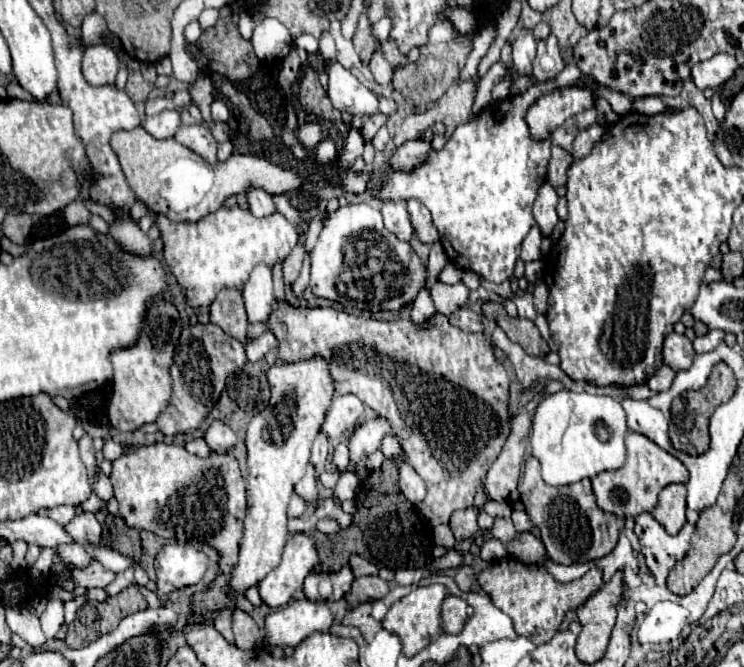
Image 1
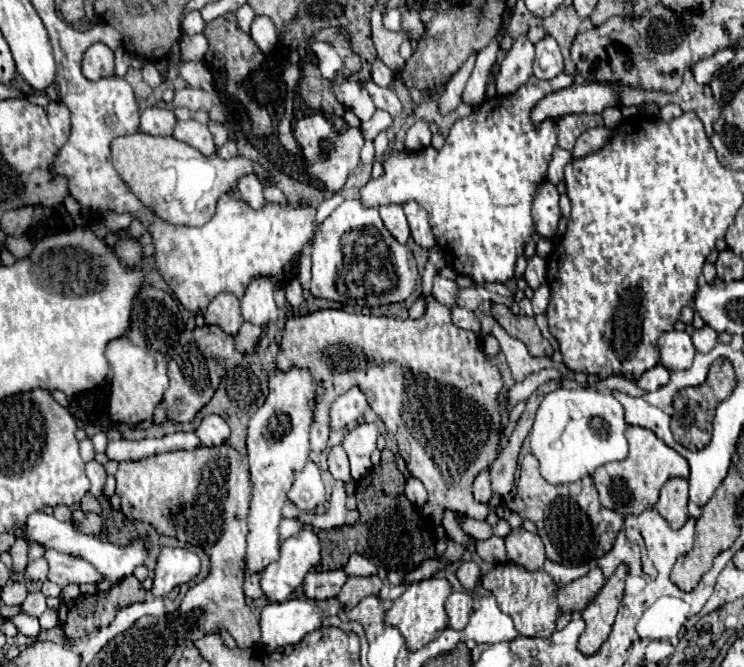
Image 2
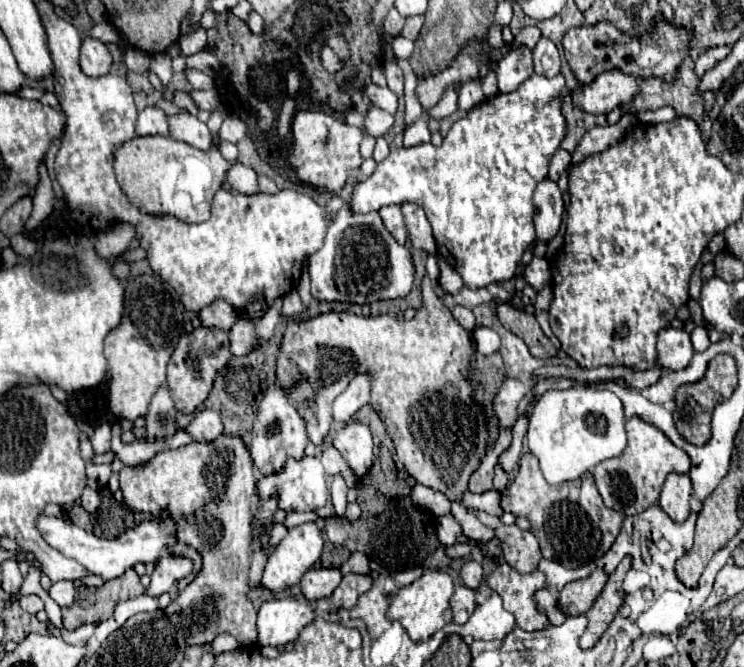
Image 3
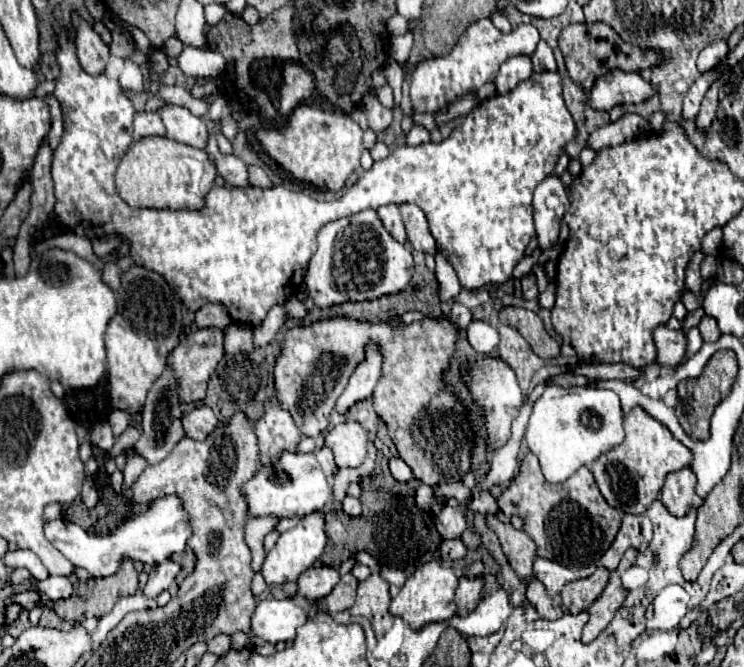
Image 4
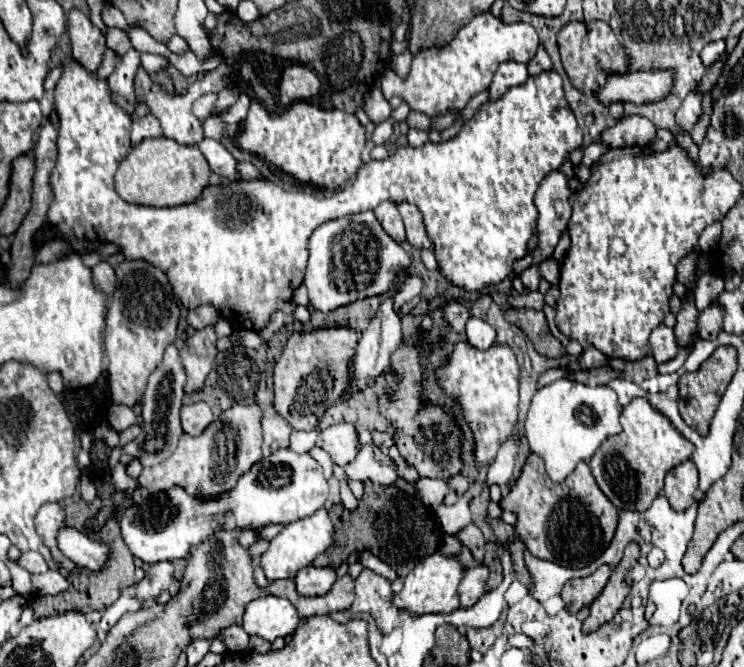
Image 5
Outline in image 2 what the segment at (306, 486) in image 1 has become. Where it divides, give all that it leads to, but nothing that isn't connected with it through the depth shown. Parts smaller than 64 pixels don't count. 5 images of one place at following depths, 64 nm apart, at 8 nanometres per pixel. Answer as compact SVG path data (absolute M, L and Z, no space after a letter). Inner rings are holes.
M308 460L300 472L294 472L294 484L286 496L300 510L314 510L322 506L326 502L326 490L320 466Z

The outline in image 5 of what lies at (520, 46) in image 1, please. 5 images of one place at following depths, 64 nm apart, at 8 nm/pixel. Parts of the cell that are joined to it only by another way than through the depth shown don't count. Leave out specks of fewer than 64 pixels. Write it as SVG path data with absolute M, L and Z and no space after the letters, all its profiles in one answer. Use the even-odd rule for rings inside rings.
M512 60L500 64L498 70L496 70L496 74L494 74L494 80L492 80L490 88L488 88L490 100L498 100L508 88L524 84L526 78L528 78L528 68L526 68L526 64L512 62Z

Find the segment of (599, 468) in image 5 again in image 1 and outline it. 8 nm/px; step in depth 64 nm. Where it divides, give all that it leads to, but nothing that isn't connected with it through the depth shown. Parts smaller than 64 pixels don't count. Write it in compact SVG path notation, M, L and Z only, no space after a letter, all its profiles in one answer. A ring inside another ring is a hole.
M628 432L626 436L626 448L628 456L624 466L618 470L606 470L592 478L592 488L598 498L598 506L606 512L612 512L616 516L626 518L626 514L642 514L652 512L656 506L656 498L660 490L672 482L688 482L688 470L686 466L666 450L662 450L656 442L652 442L648 436L638 432Z

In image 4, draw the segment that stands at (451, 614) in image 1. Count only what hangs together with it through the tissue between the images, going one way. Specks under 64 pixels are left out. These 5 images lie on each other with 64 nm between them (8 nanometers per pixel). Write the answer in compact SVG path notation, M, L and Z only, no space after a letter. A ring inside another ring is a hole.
M462 576L460 584L456 588L456 606L458 606L458 614L466 616L468 612L472 612L476 608L476 604L482 598L482 586L484 586L484 576Z

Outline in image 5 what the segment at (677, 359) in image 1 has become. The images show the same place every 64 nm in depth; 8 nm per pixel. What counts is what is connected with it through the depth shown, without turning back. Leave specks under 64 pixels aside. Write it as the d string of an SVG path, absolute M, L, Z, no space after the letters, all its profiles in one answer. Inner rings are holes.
M660 324L650 332L650 350L656 362L666 362L678 354L678 344L672 328Z

